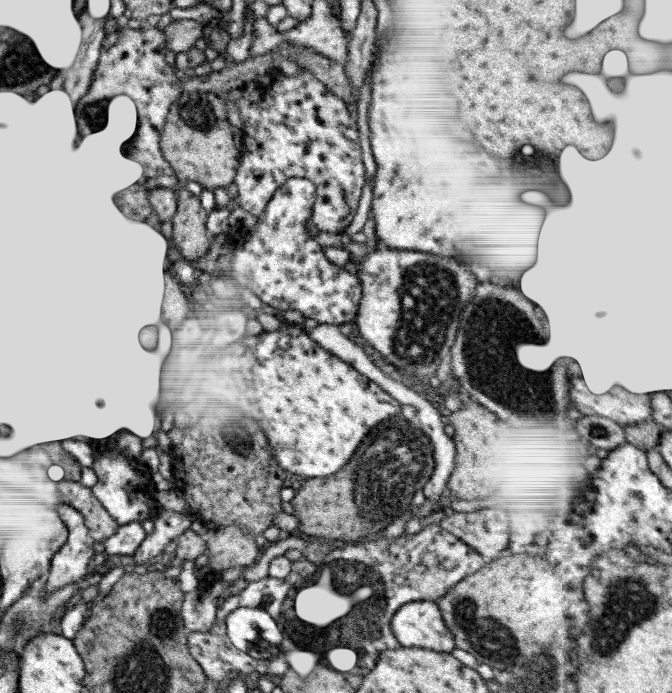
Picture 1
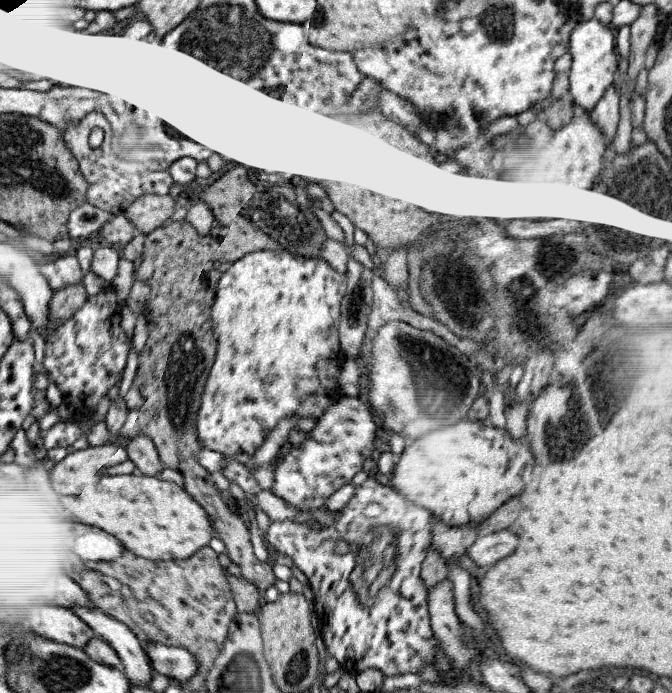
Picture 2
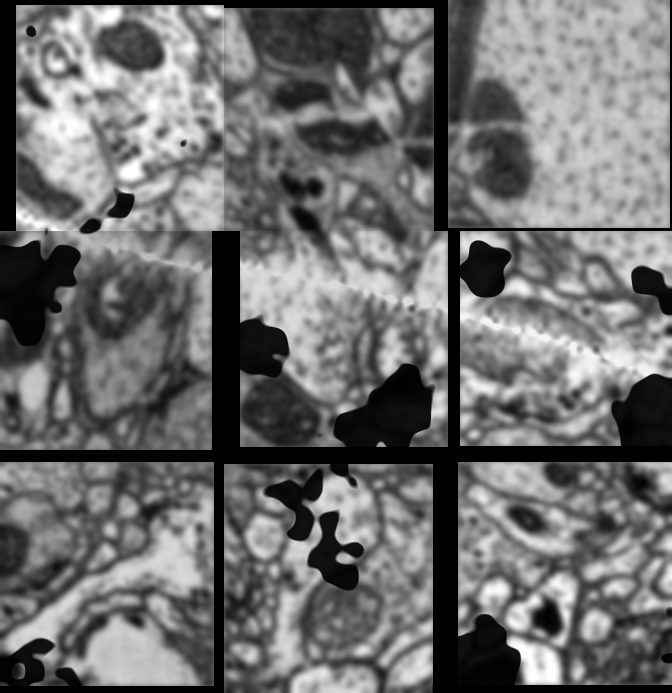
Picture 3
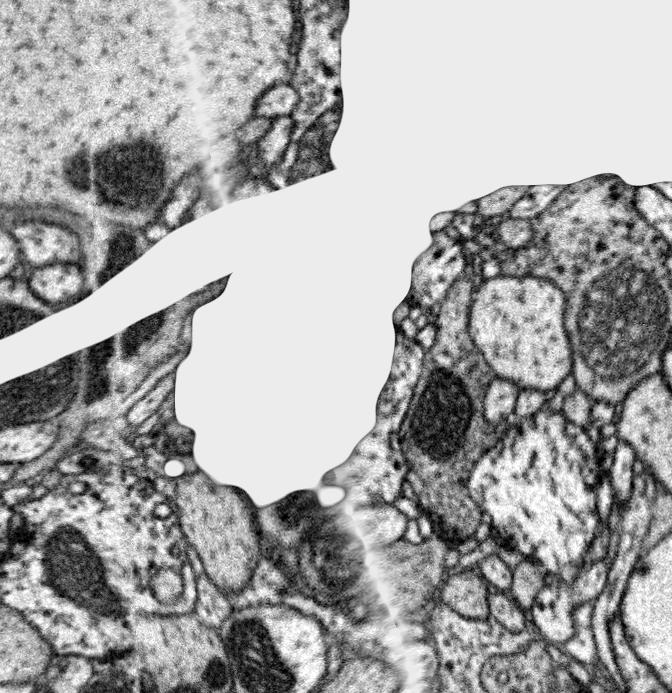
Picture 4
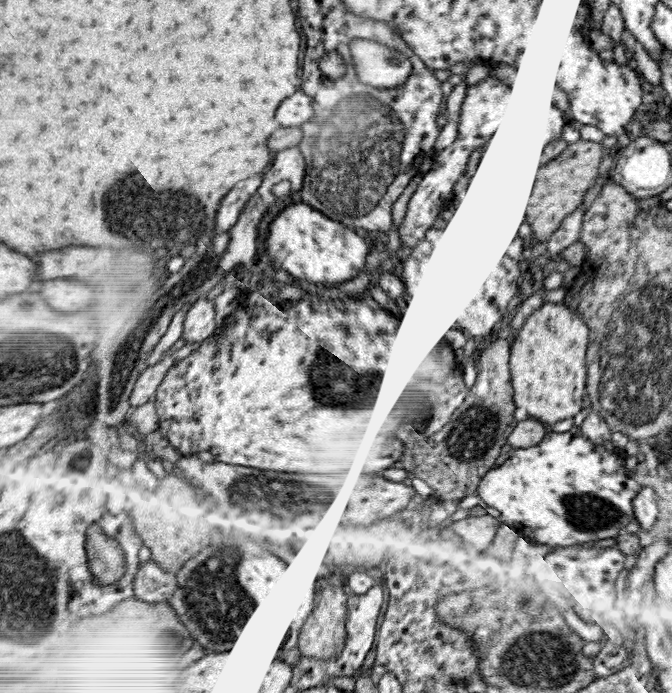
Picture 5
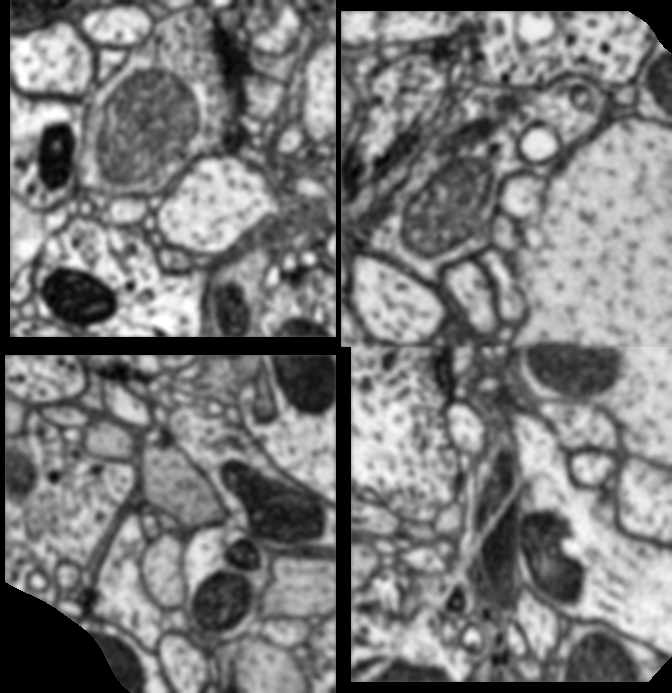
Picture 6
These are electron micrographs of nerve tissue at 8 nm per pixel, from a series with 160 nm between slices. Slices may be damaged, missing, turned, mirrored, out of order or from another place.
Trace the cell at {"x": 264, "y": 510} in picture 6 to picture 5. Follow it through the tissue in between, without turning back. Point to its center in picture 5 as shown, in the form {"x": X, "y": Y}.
{"x": 264, "y": 506}

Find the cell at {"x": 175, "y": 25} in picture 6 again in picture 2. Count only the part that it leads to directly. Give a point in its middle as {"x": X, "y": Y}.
{"x": 178, "y": 603}

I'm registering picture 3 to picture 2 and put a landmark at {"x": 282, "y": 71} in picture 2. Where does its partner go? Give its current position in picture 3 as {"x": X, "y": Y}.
{"x": 82, "y": 275}

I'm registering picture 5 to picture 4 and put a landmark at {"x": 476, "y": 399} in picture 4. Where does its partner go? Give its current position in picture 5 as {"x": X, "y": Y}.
{"x": 508, "y": 424}

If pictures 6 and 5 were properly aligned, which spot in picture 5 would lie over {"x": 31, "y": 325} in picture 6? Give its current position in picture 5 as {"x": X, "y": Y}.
{"x": 612, "y": 557}

